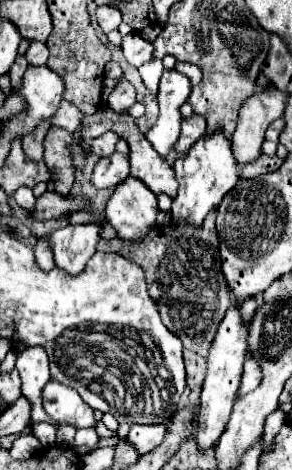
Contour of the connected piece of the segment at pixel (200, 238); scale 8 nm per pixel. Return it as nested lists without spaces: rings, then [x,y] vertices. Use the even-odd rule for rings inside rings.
[[[209,213],[201,229],[187,225],[155,229],[151,233],[151,241],[145,237],[137,251],[125,251],[121,241],[117,239],[102,239],[97,251],[119,253],[125,259],[129,257],[129,261],[137,263],[145,271],[149,295],[151,299],[155,299],[165,327],[181,339],[185,349],[191,349],[201,357],[207,357],[209,347],[213,343],[213,335],[217,333],[217,327],[231,301],[231,293],[221,271],[217,247],[219,239],[215,229],[215,213]]]

